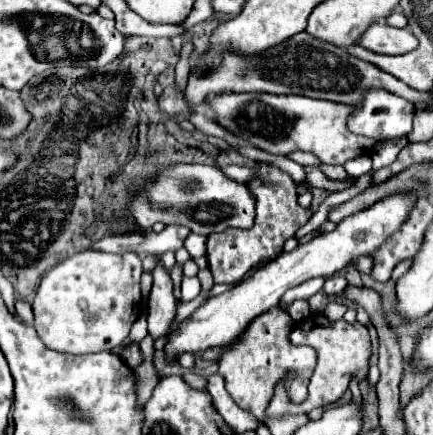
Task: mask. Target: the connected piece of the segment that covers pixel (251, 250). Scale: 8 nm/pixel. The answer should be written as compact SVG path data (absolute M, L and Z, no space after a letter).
M262 163L258 169L258 179L250 181L248 187L256 195L256 219L250 229L228 229L216 235L208 235L208 269L214 275L216 283L238 283L242 281L250 269L254 269L262 259L276 257L282 251L282 245L288 237L292 237L298 227L302 227L310 213L296 203L296 183L288 173Z

